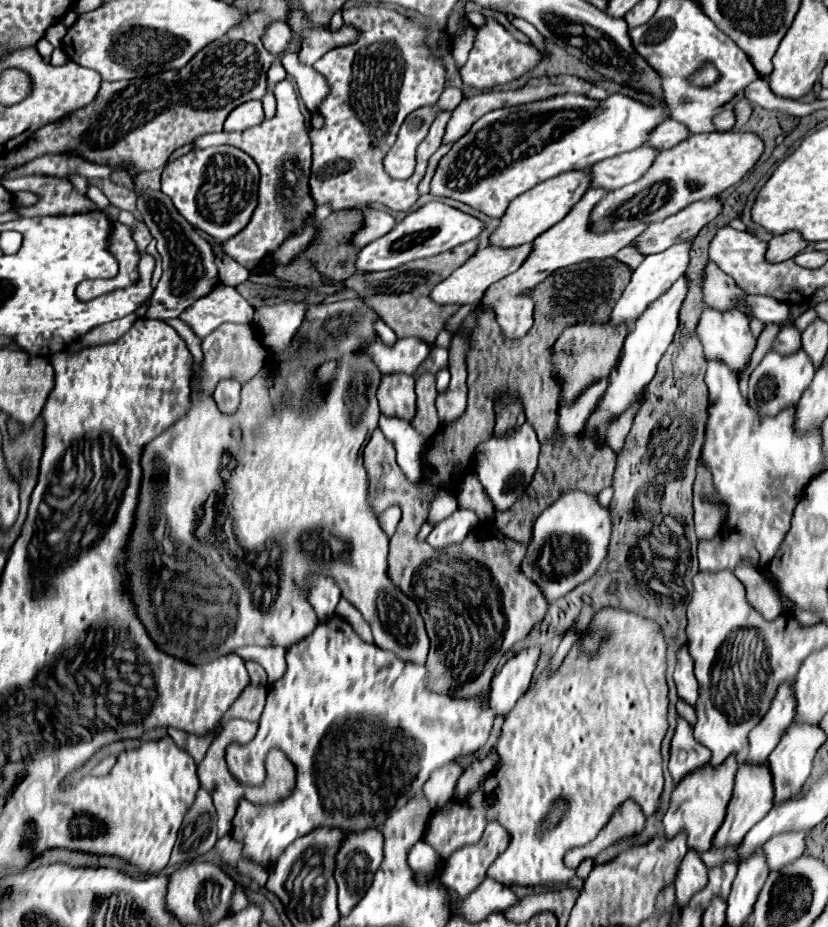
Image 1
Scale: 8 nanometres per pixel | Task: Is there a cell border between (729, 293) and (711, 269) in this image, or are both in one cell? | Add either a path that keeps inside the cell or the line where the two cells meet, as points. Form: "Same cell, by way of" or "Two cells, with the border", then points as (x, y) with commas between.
Same cell, by way of (727, 293)

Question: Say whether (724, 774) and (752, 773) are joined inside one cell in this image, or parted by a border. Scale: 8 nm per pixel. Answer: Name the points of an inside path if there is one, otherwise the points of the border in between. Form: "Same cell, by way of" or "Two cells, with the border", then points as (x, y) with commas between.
Two cells, with the border (712, 849), (714, 836), (724, 823), (728, 804), (730, 803), (730, 800), (733, 796), (733, 789), (735, 786), (735, 773), (737, 772), (739, 760)

